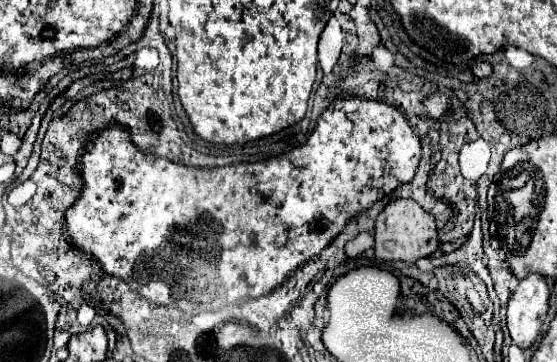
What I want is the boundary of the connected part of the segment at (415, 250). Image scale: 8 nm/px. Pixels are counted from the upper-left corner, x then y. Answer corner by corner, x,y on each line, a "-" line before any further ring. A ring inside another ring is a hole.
392,199
376,217
374,241
376,259
416,263
420,257
430,257
438,251
434,215
424,211
414,199

